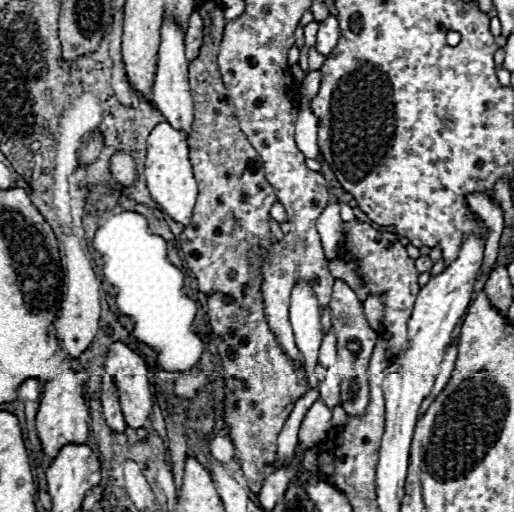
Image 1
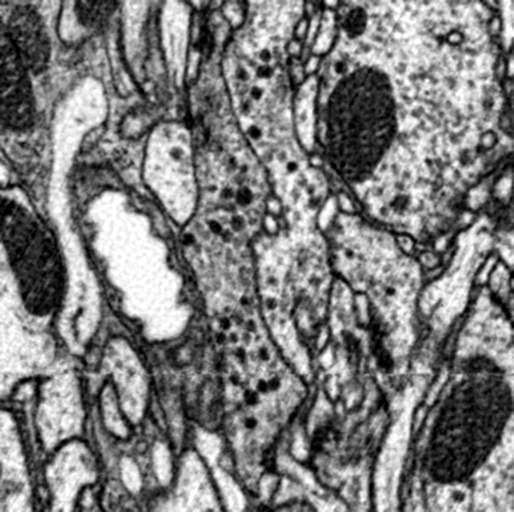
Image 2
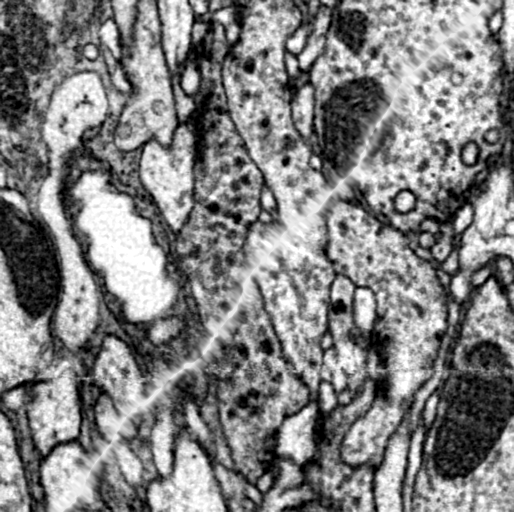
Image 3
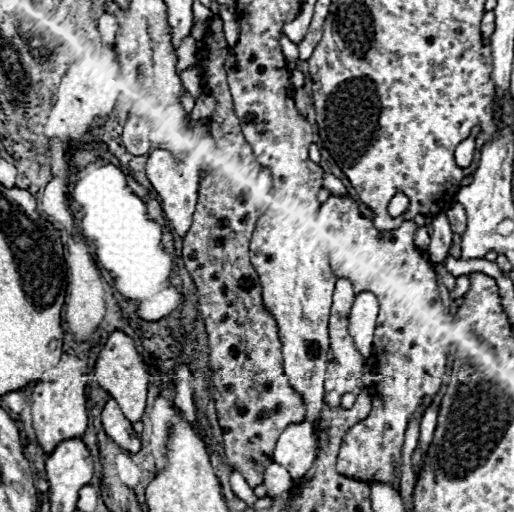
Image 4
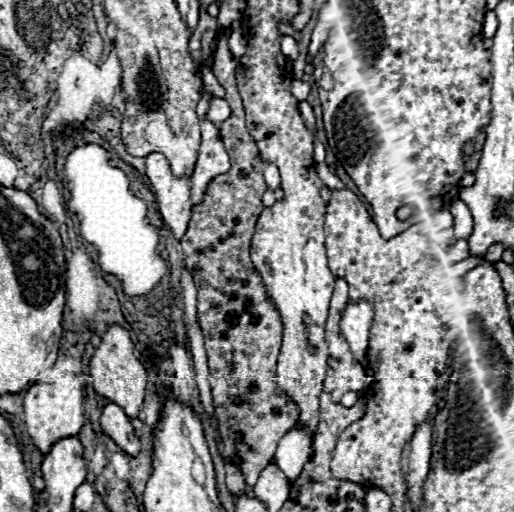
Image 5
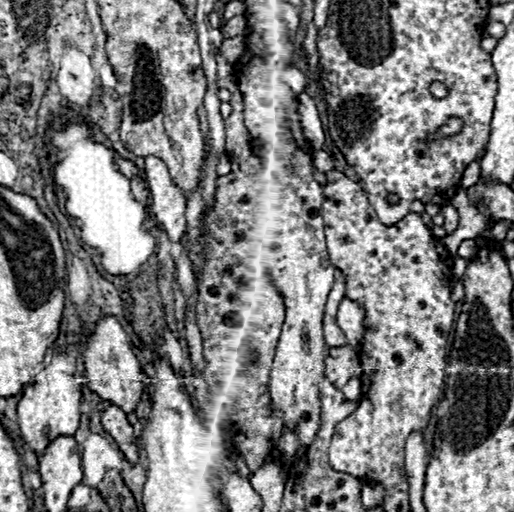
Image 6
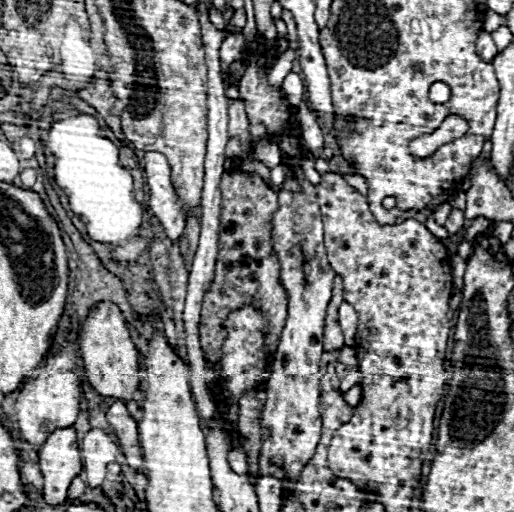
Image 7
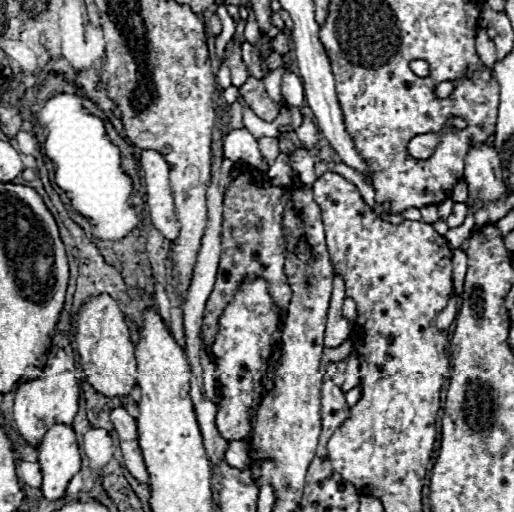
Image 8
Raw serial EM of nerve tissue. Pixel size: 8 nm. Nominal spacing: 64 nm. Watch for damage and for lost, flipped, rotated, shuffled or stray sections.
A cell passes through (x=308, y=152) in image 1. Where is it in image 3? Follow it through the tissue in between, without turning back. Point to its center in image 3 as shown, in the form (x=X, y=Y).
(x=304, y=98)

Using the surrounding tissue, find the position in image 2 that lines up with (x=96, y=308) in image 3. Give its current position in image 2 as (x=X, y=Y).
(x=99, y=304)

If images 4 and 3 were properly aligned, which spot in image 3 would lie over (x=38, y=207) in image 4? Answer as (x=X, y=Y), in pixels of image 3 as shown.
(x=31, y=208)

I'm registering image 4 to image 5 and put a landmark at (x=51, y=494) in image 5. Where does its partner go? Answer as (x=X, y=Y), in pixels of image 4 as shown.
(x=53, y=493)

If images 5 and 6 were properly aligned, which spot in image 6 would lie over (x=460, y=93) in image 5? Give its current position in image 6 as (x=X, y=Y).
(x=463, y=92)

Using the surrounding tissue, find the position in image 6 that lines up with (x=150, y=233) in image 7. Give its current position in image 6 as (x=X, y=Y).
(x=149, y=238)

